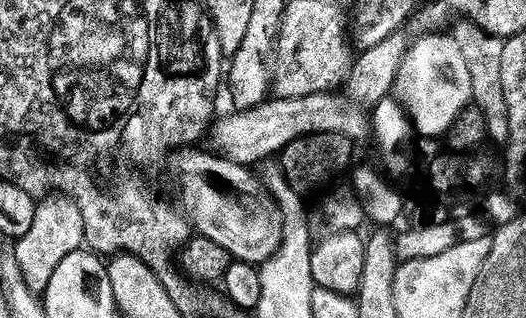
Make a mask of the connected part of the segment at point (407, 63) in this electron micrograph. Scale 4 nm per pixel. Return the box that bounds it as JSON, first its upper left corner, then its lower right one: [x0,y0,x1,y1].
[393,34,473,140]

